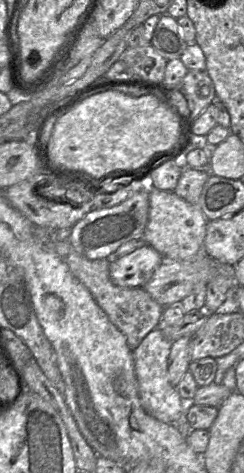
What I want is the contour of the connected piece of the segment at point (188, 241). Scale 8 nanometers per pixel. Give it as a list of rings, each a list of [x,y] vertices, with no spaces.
[[[154,188],[149,194],[149,217],[143,239],[162,255],[164,261],[190,260],[203,249],[207,223],[208,220],[198,204],[186,202],[174,191]]]

